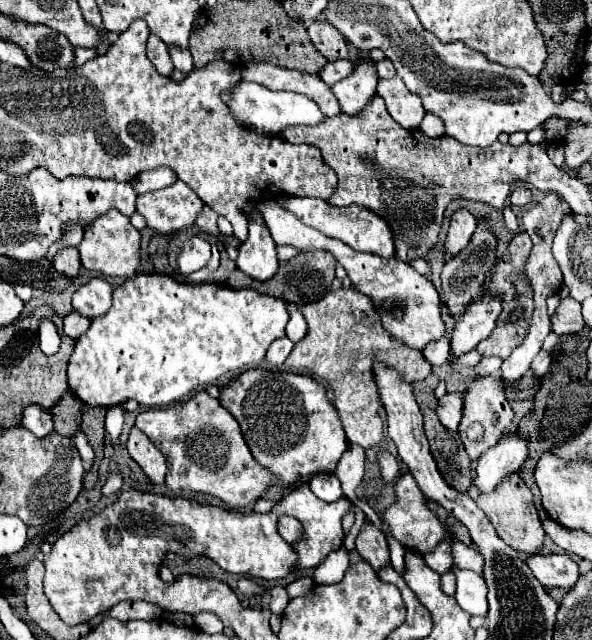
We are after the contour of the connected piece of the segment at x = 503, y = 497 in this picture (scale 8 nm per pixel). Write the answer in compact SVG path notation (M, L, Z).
M514 472L508 474L504 478L504 482L498 482L498 486L494 488L494 492L490 494L480 494L478 496L478 506L480 510L486 514L486 518L490 520L490 524L494 526L496 534L514 550L524 552L524 554L536 554L538 548L542 546L544 540L544 530L542 530L542 522L538 518L538 512L534 508L532 502L532 492L526 488L524 480Z

